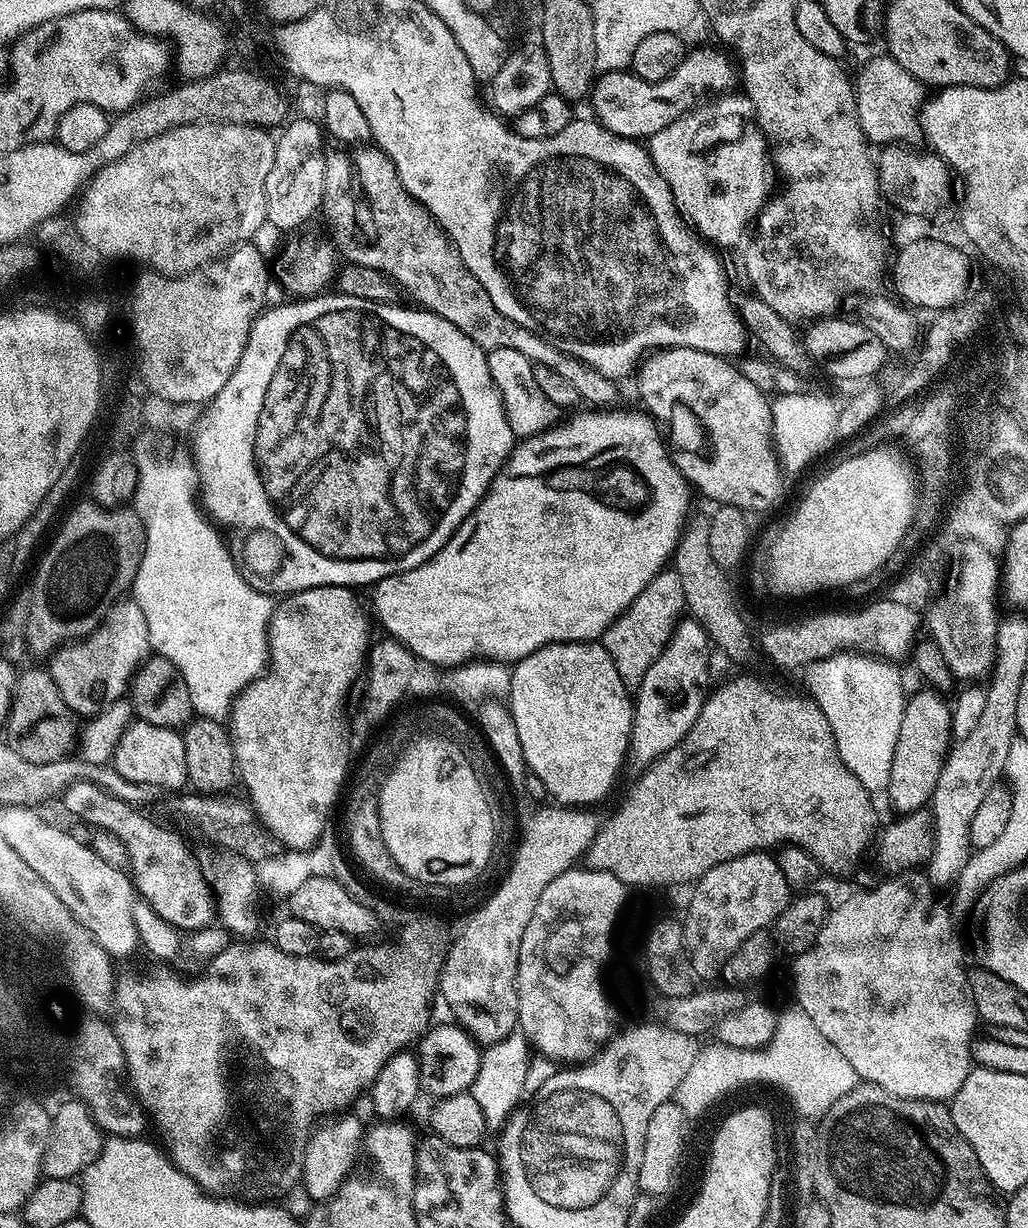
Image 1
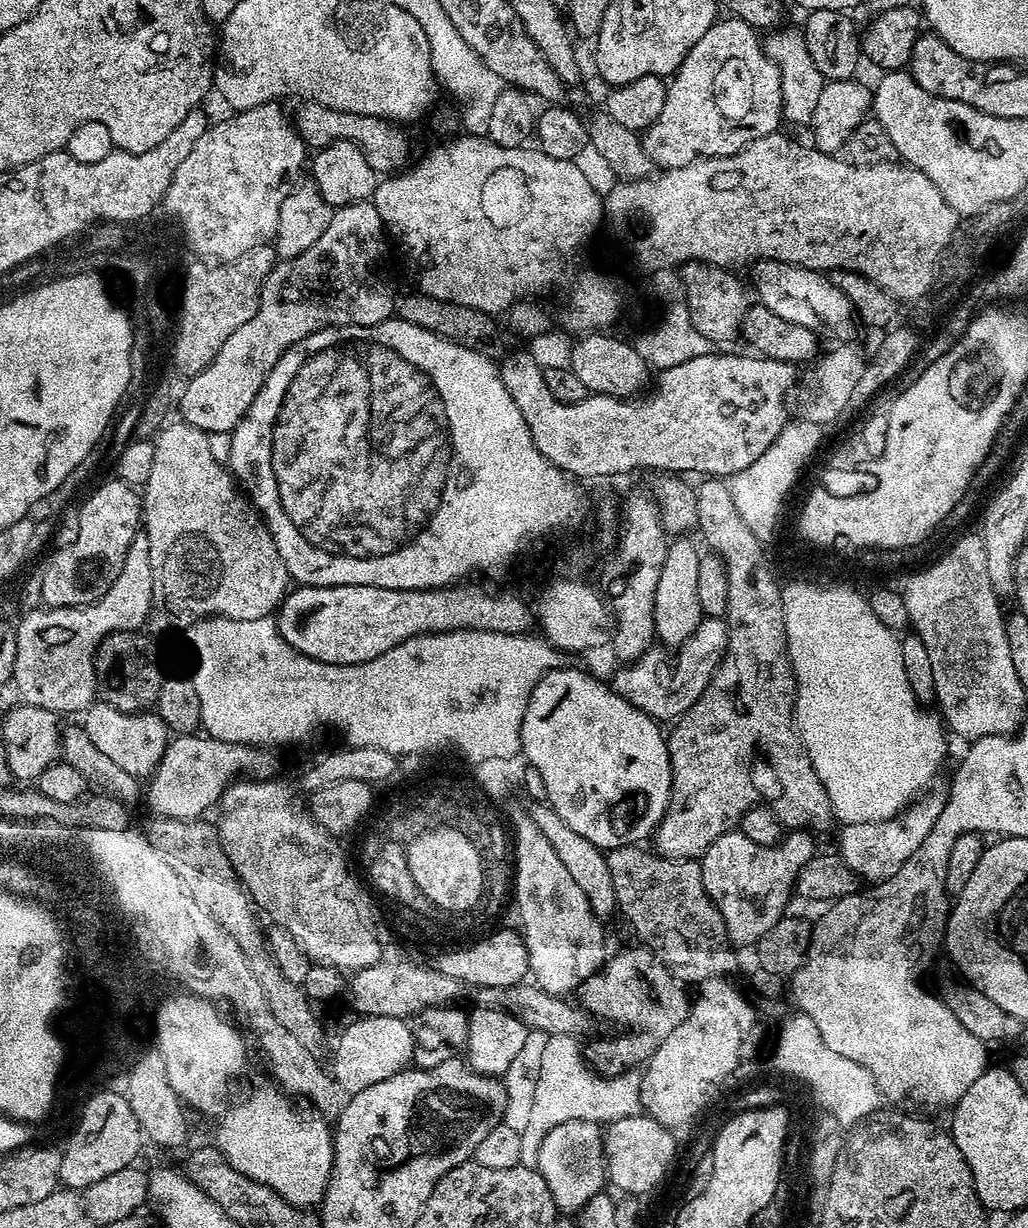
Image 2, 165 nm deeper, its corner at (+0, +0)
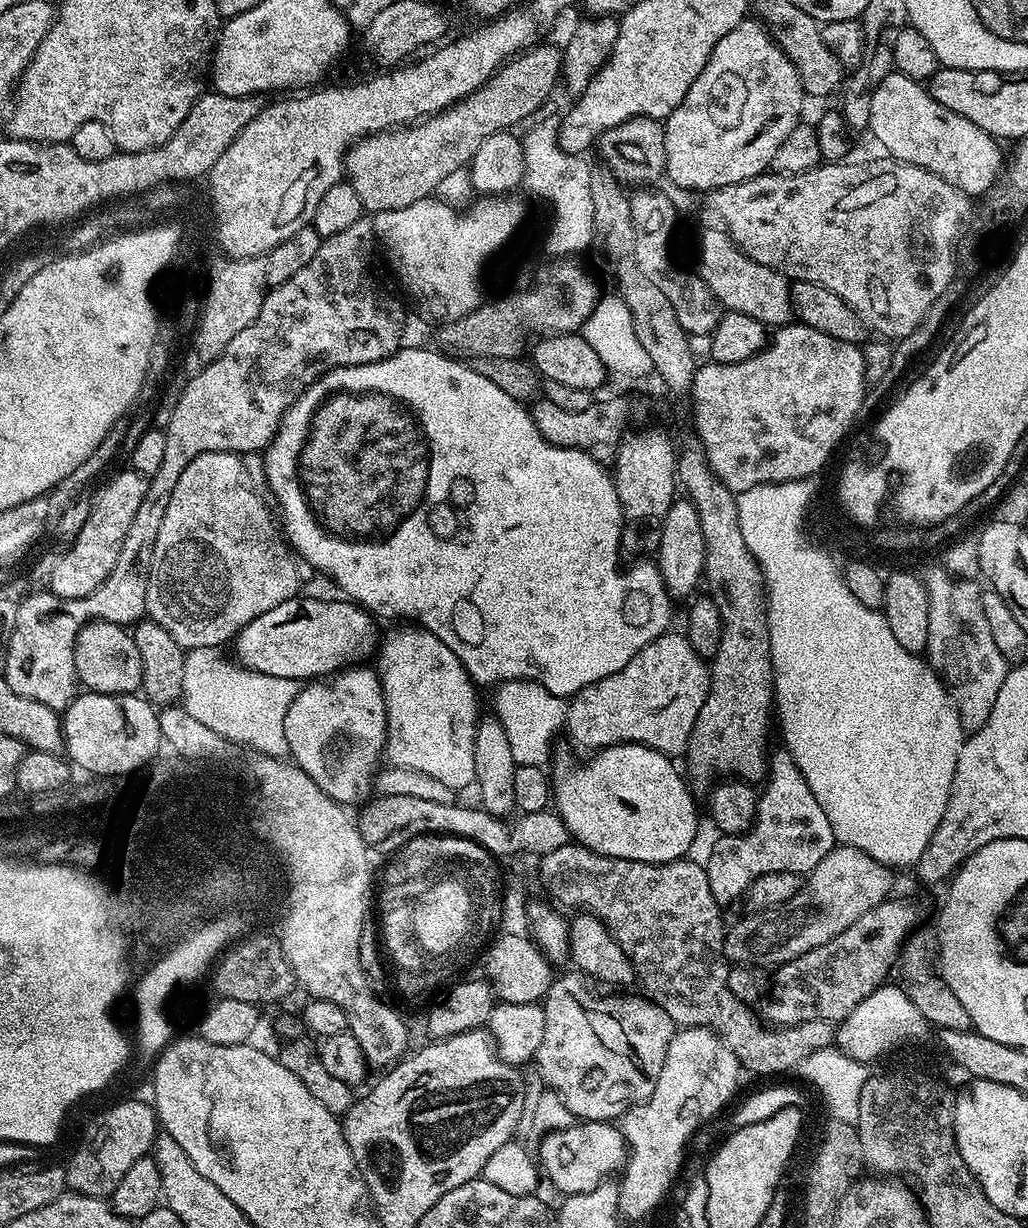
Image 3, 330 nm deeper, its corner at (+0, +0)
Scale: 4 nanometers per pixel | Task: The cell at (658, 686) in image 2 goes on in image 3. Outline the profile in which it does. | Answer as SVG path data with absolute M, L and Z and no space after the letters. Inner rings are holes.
M669 630L657 638L653 644L647 644L622 670L612 676L602 678L590 688L584 688L571 697L566 708L566 732L580 748L599 750L611 744L645 744L664 753L669 758L683 753L688 747L688 739L694 730L694 722L708 697L710 668L705 657L696 651L687 635L679 636L675 630Z

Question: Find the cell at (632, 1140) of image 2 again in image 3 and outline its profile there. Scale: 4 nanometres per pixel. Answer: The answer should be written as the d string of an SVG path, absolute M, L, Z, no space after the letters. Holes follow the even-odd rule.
M603 1120L573 1122L568 1128L547 1133L539 1142L539 1167L565 1197L594 1190L603 1180L615 1177L629 1157L623 1131L615 1123Z

